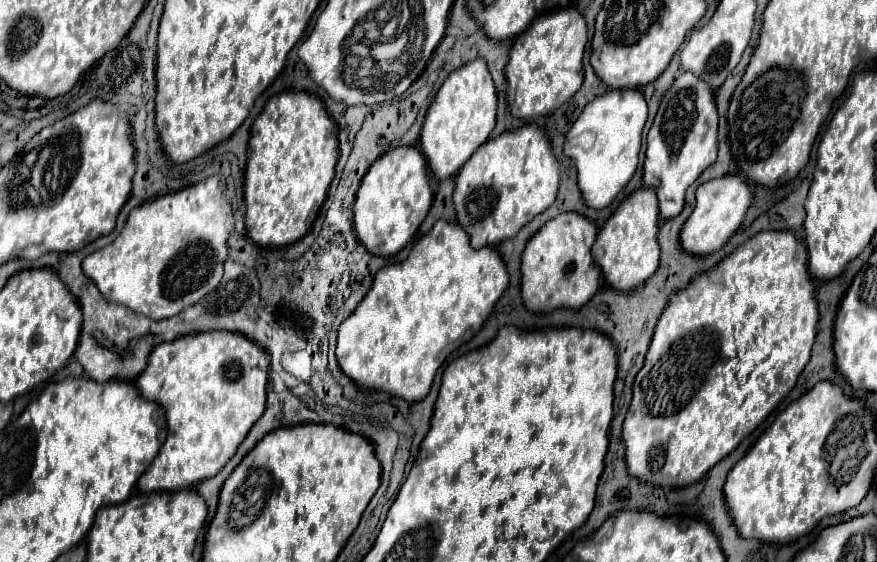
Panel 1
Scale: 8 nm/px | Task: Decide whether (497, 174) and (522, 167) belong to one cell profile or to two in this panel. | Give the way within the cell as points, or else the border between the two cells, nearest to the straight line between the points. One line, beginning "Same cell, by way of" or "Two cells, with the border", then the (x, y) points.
Same cell, by way of (513, 180)

